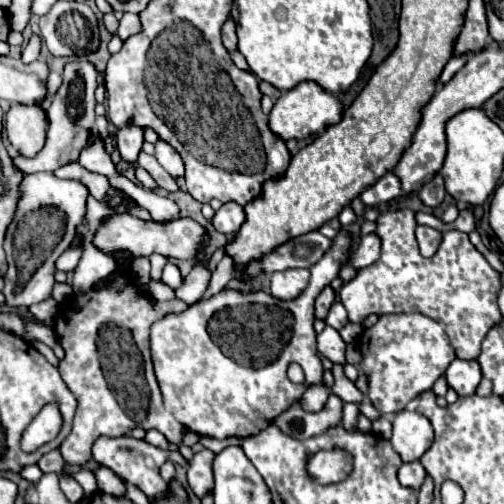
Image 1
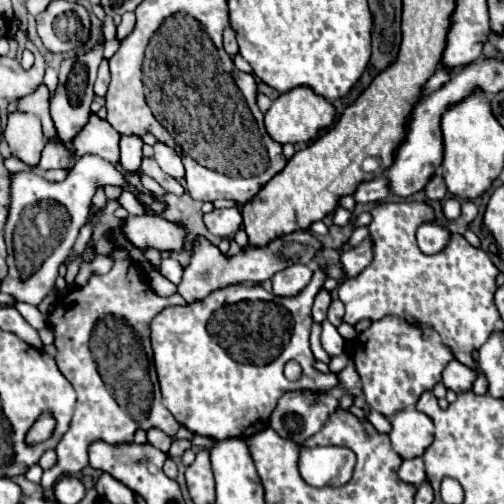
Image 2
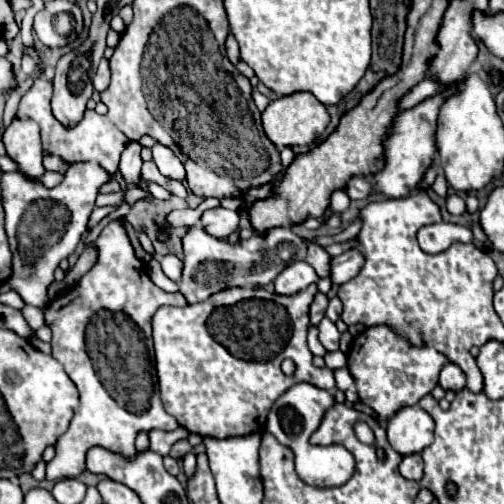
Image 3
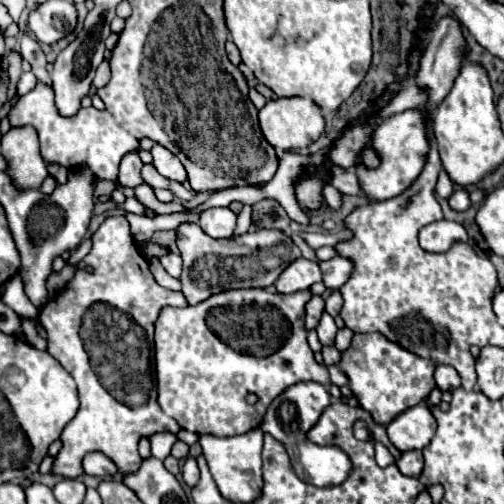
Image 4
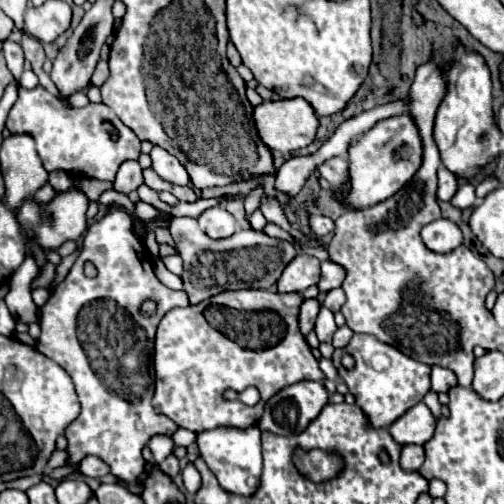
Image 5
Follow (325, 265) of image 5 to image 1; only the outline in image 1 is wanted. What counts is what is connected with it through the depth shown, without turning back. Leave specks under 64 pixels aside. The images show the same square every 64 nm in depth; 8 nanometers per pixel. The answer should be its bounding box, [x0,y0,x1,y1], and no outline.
[350,232,380,270]

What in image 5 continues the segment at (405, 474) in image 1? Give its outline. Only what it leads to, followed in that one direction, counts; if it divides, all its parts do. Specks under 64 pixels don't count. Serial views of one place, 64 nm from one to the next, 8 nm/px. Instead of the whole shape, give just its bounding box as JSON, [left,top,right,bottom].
[400,444,424,472]

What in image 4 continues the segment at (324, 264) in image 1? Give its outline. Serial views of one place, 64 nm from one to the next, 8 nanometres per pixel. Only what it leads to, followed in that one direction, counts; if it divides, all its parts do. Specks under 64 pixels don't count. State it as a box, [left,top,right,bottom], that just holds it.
[154,288,332,436]

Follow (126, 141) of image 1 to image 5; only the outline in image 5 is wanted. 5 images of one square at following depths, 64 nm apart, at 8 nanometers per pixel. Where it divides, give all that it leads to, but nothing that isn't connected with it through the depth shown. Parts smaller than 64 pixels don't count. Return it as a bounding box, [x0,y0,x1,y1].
[114,160,144,194]

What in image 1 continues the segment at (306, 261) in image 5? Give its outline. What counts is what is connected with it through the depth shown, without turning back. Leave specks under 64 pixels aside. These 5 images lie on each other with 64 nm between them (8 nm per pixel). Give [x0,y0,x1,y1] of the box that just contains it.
[272,268,310,300]

